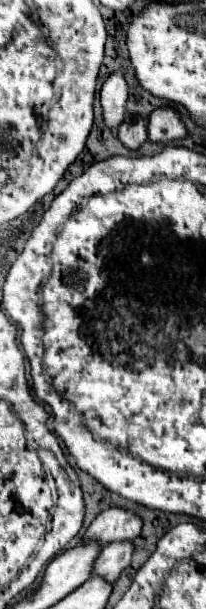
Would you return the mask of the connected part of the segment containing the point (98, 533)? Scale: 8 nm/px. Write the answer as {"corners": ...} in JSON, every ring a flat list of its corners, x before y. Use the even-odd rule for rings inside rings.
{"corners":[[112,507,102,511,92,525,88,527,82,545,88,541,100,541,100,545,108,545,114,541,132,541,140,535,142,521,126,509]]}

